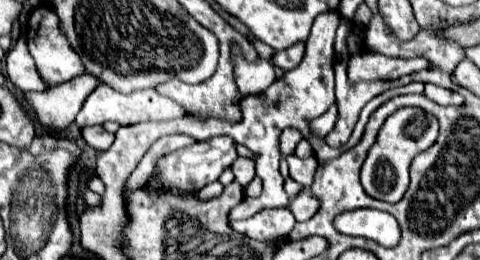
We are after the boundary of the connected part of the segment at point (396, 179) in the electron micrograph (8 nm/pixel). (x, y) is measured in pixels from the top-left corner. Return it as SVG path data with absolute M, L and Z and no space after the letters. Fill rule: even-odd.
M403 107L395 111L393 115L387 117L383 127L379 129L375 145L369 149L369 155L363 163L363 173L361 173L361 183L367 195L387 201L387 203L397 203L407 187L409 187L409 167L411 161L427 151L439 135L439 122L433 115L429 115L423 109L417 107Z

